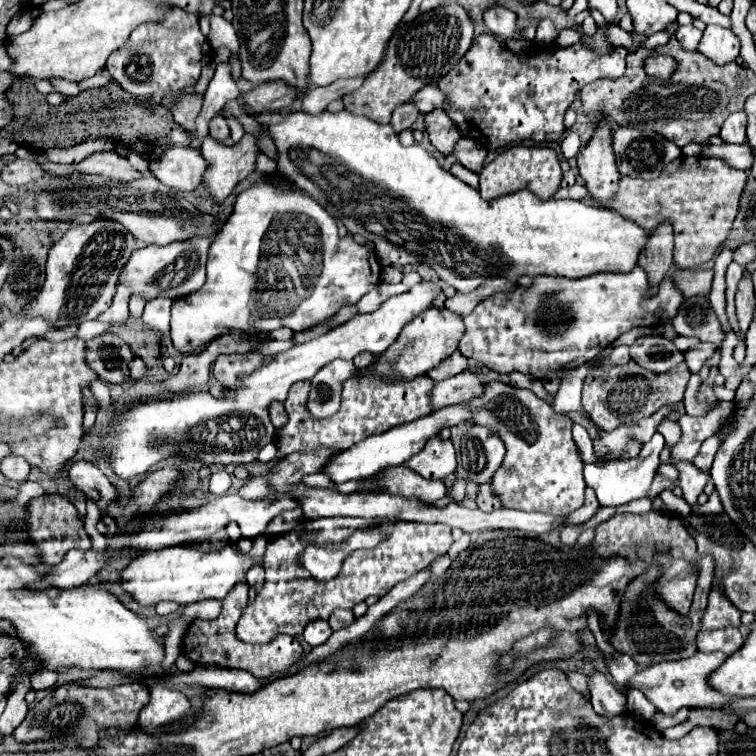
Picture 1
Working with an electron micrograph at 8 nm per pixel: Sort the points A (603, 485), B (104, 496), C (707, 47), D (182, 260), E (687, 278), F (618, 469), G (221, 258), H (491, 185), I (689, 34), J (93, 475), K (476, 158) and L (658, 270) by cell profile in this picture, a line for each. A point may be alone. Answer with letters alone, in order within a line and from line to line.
A F
B J
C
D
E
G
H
I
K
L

